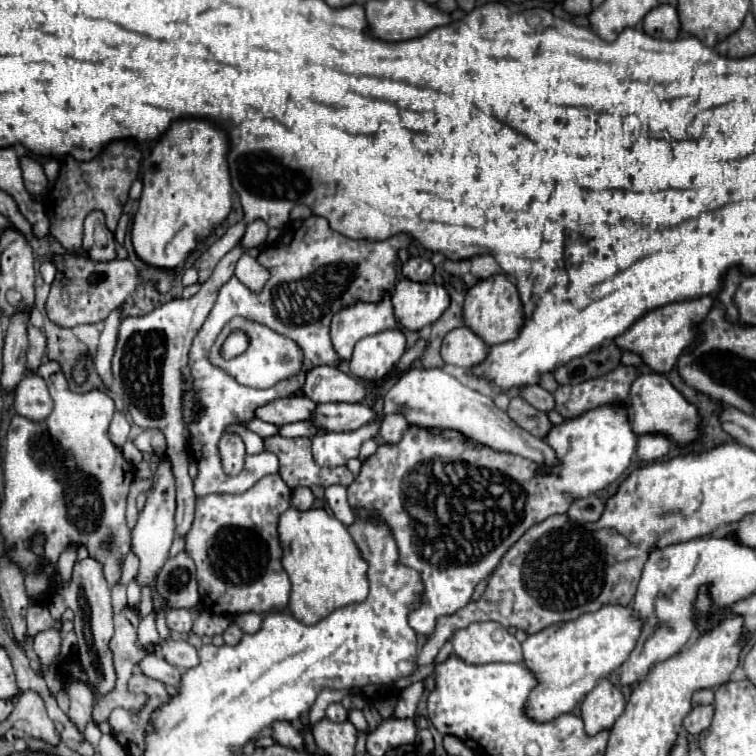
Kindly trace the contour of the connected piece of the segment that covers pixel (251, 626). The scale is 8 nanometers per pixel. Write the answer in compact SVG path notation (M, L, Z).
M245 613L235 617L235 625L241 627L243 633L257 633L261 629L261 623L263 623L263 617L257 613Z

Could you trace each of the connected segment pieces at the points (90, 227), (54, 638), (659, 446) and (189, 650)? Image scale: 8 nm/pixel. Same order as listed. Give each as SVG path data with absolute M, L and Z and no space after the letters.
M91 211L85 219L83 249L91 261L113 261L115 259L115 237L105 227L105 217L99 211Z
M47 629L47 631L41 631L33 637L33 647L39 655L39 661L41 661L41 667L43 667L43 673L47 671L47 667L59 659L59 649L61 649L61 633L55 631L55 629Z
M641 435L637 445L637 459L649 463L667 455L669 449L671 449L671 441L665 439L663 435Z
M169 639L165 643L161 643L161 651L163 651L163 657L179 667L179 669L193 669L195 665L199 665L199 655L197 655L197 649L193 645L189 645L187 641L183 639Z

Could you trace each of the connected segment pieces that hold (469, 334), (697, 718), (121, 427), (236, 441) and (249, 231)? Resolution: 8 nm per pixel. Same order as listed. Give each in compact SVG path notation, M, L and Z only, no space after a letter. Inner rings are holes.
M457 327L443 339L441 357L449 365L469 369L485 361L487 347L471 329Z
M697 705L693 707L693 711L685 717L683 727L691 733L691 735L699 735L703 731L709 729L713 719L713 707L711 705Z
M115 411L113 415L113 421L111 421L111 427L109 427L109 437L115 445L123 445L127 439L129 439L129 421L125 419L125 415L121 411Z
M223 435L219 441L219 453L225 473L239 473L245 461L245 443L239 435Z
M253 221L247 225L245 229L245 235L241 239L241 245L245 249L253 249L253 247L259 247L265 239L267 239L267 233L269 233L269 227L265 221Z

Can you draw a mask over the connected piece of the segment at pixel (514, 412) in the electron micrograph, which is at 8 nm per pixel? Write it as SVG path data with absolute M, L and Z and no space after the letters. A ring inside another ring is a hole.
M513 397L511 403L509 403L509 409L507 409L507 415L525 431L529 431L531 435L535 437L545 437L551 429L551 423L547 419L545 413L537 411L535 407L531 407L525 399L521 397Z

